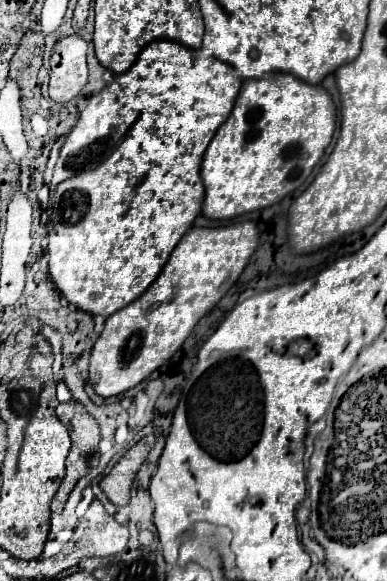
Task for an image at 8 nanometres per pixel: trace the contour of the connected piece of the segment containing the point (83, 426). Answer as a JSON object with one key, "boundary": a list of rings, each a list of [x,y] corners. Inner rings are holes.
{"boundary":[[[70,400],[70,402],[66,402],[66,404],[58,404],[56,416],[58,416],[58,420],[68,428],[70,438],[72,438],[72,448],[70,448],[70,454],[68,454],[68,458],[66,458],[66,476],[64,476],[64,480],[62,480],[62,484],[60,484],[54,500],[52,500],[52,504],[50,504],[50,510],[52,510],[52,512],[62,512],[62,508],[64,508],[64,504],[66,504],[72,488],[76,486],[76,482],[78,482],[82,476],[86,476],[94,466],[98,466],[98,458],[100,458],[100,454],[98,454],[100,428],[98,428],[98,422],[86,412],[86,408],[84,408],[80,402],[74,402],[74,400]]]}

